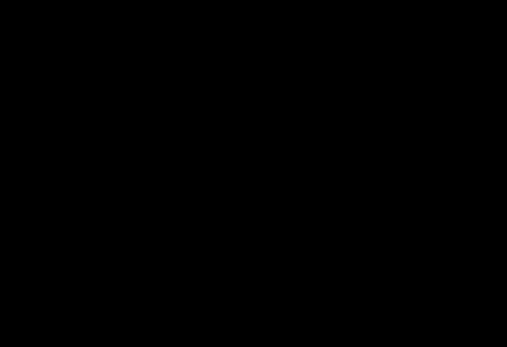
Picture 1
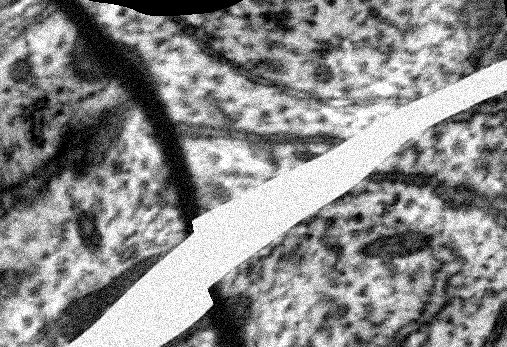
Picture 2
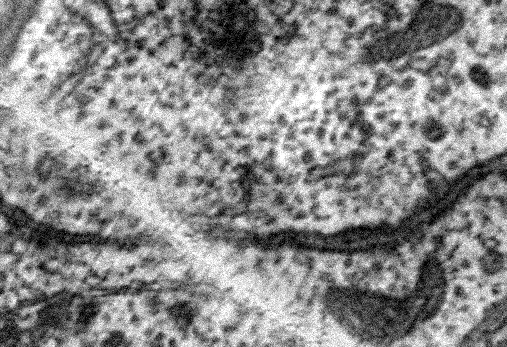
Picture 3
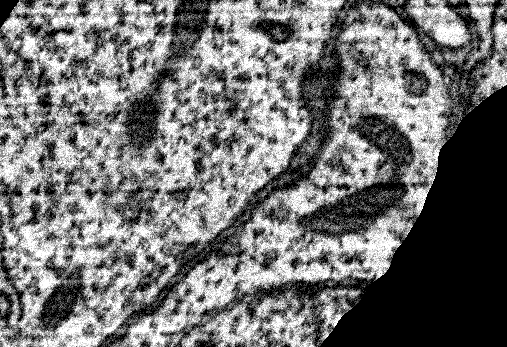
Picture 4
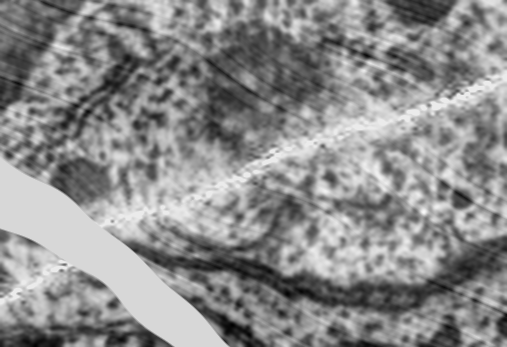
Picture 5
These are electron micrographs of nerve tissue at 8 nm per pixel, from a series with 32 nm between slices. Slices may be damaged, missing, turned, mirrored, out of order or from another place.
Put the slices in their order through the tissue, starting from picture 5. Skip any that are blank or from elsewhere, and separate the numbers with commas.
5, 3, 4, 2

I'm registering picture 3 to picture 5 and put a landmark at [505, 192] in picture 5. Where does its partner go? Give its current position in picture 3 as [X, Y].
[479, 121]

